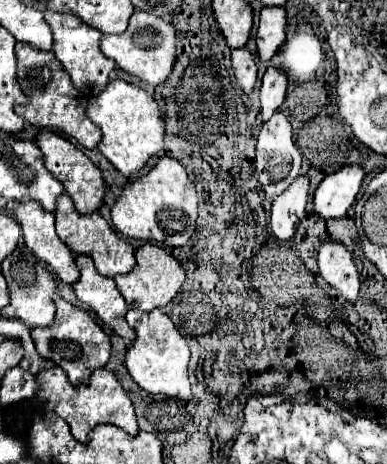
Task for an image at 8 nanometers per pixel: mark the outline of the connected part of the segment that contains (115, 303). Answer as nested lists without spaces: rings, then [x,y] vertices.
[[[77,256],[75,264],[79,268],[79,280],[73,284],[73,290],[77,294],[77,298],[81,302],[85,302],[87,306],[91,306],[97,316],[103,320],[105,326],[109,326],[117,336],[125,336],[125,338],[135,338],[135,330],[129,328],[127,320],[125,320],[125,312],[127,312],[127,304],[123,300],[123,296],[119,294],[115,280],[101,276],[95,266],[91,256]]]

